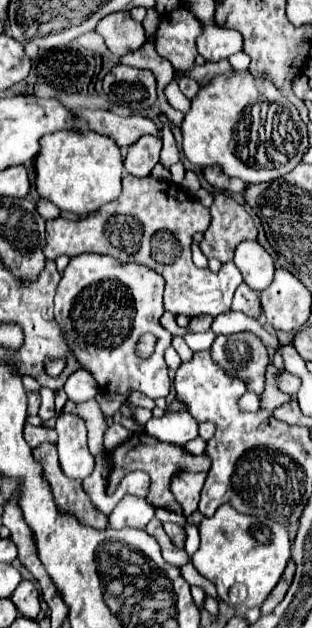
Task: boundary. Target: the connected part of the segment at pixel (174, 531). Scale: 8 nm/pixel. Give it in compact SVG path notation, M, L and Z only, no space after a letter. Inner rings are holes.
M165 523L163 527L165 527L165 533L169 535L169 539L171 539L179 549L183 549L183 545L185 545L185 529L179 527L179 525L175 525L175 523Z

